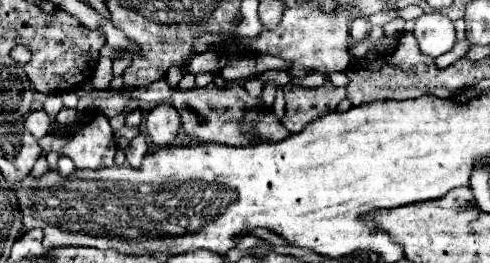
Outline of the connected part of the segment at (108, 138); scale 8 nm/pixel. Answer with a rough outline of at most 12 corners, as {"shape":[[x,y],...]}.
{"shape":[[92,115],[74,135],[44,135],[78,169],[112,165],[114,133],[104,115]]}

